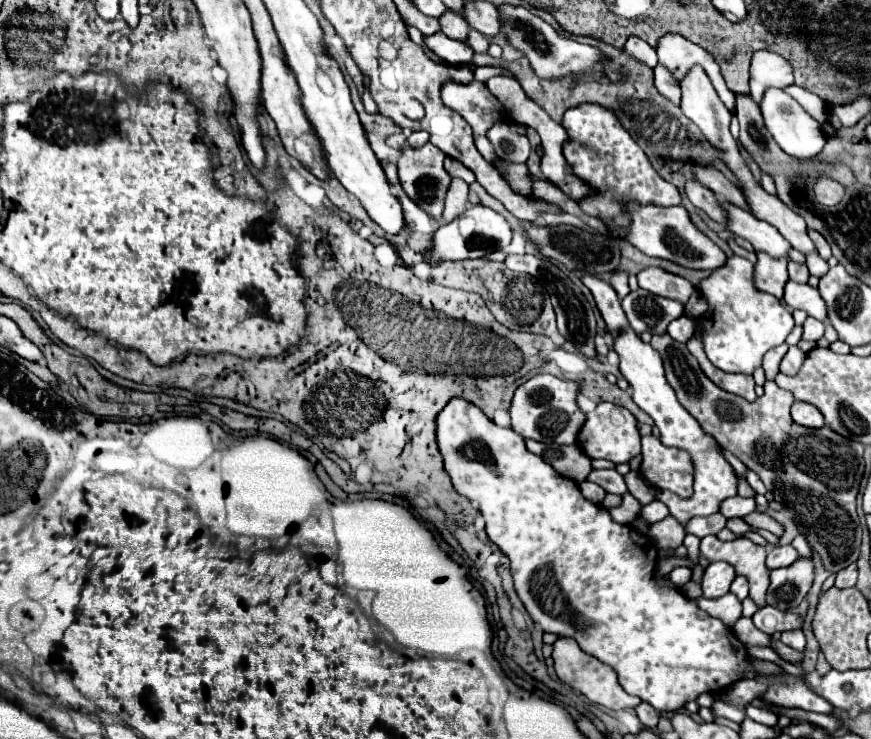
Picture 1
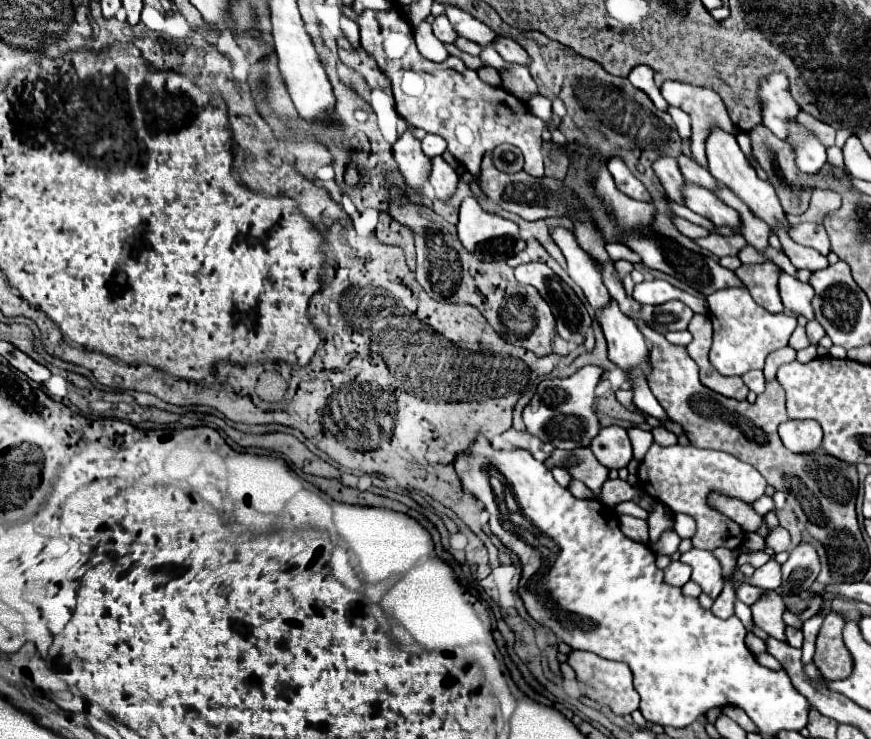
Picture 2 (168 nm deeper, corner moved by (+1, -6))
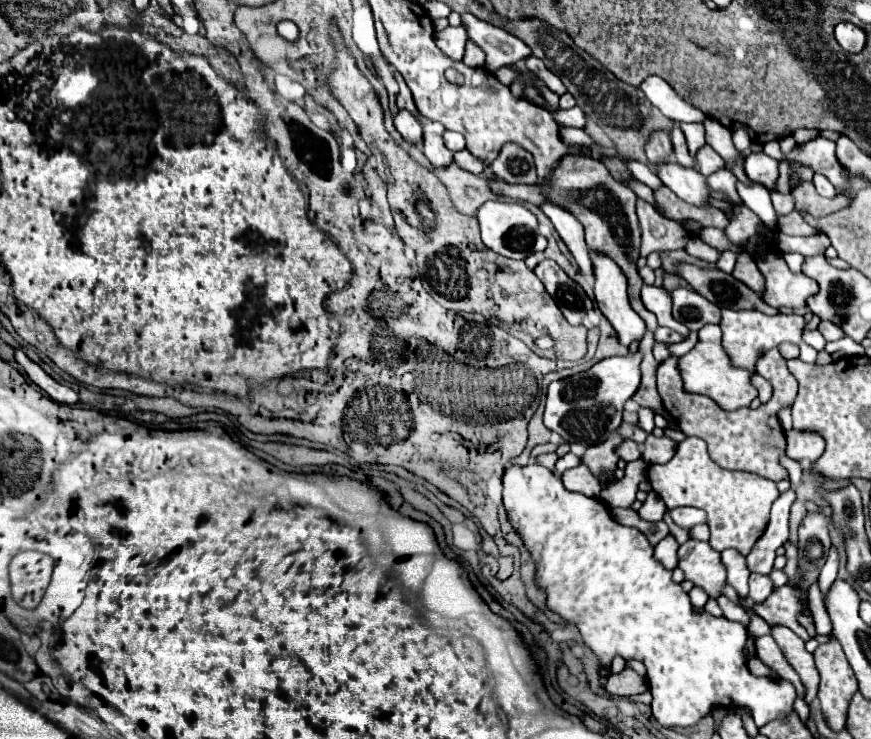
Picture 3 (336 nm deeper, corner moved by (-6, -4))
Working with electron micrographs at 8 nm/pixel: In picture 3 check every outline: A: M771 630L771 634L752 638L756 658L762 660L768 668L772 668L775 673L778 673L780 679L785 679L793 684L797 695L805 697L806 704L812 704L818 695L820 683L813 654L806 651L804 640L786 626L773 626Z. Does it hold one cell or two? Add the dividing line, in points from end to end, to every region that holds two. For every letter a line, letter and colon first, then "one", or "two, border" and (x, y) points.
A: two, border (771, 634), (783, 657), (799, 677), (805, 696)

